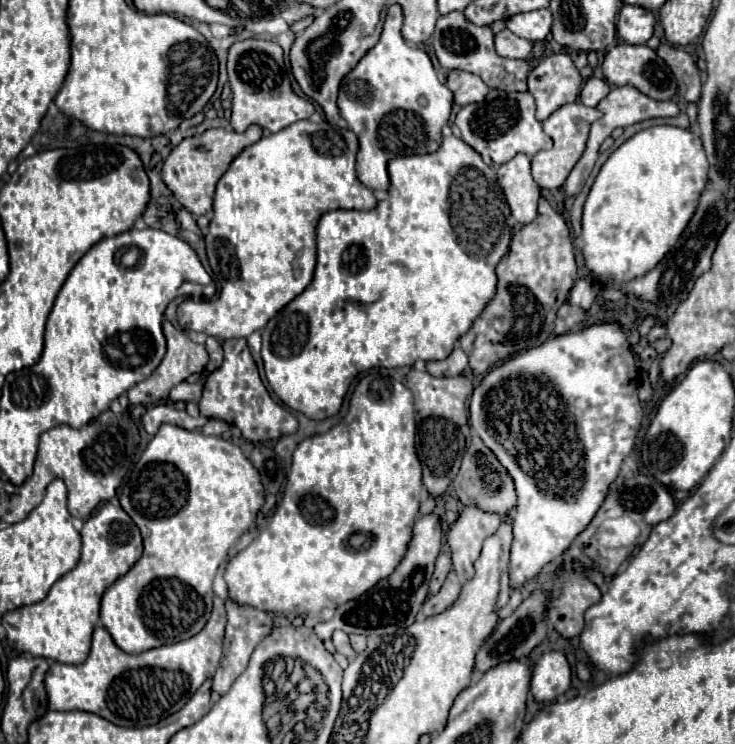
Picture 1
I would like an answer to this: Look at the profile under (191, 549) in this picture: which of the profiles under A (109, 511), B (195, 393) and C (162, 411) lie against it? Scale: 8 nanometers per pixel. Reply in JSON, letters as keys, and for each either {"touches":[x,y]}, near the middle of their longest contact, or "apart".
{"A":{"touches":[130,568]},"B":"apart","C":{"touches":[174,425]}}

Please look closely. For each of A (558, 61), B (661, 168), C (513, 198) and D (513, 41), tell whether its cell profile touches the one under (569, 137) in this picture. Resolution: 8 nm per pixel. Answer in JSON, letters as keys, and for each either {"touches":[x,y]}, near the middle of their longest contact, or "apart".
{"A":{"touches":[558,108]},"B":"apart","C":{"touches":[532,174]},"D":"apart"}

